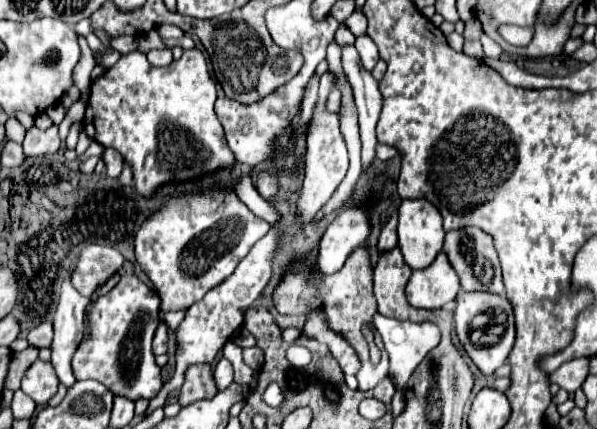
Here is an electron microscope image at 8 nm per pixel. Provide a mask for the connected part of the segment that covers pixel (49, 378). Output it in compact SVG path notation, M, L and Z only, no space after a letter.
M36 359L22 379L22 391L38 405L46 405L58 391L58 377L48 361Z

